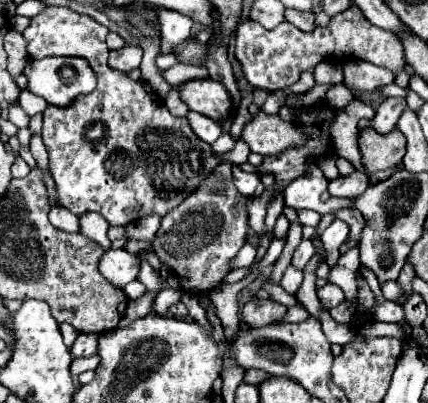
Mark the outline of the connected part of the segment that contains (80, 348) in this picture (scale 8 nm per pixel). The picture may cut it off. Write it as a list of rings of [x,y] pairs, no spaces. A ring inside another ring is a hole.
[[[80,334],[76,338],[76,342],[72,344],[70,352],[74,358],[78,356],[92,356],[96,352],[96,344],[98,344],[98,334]]]

